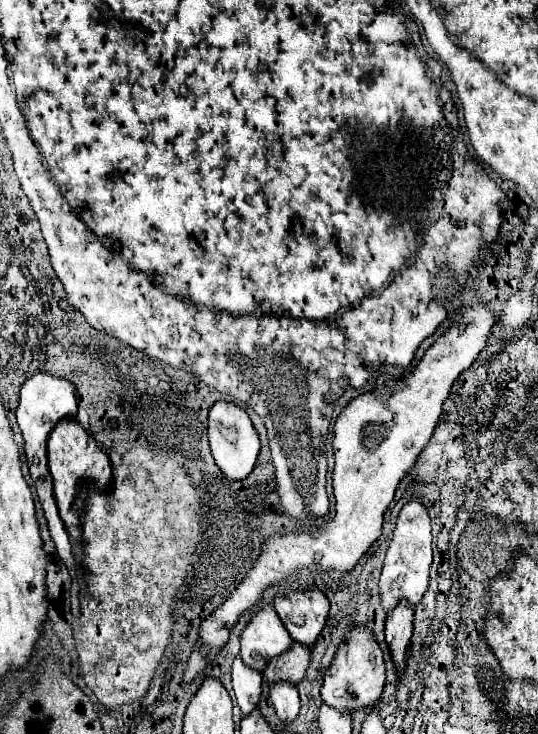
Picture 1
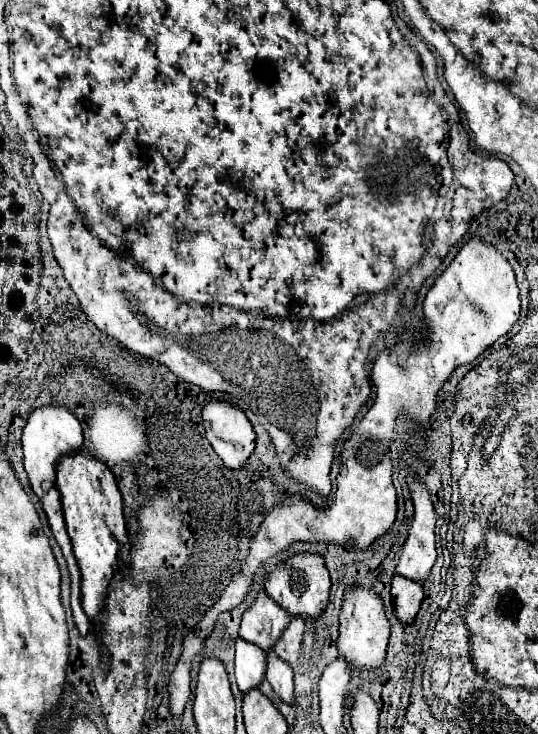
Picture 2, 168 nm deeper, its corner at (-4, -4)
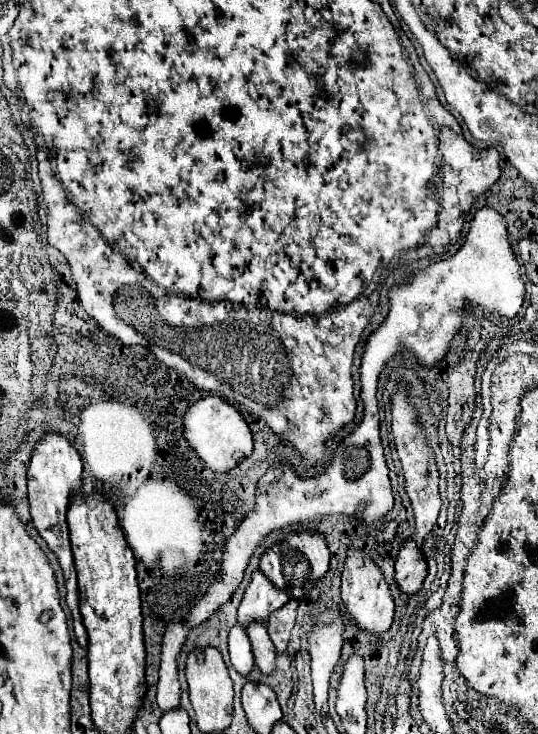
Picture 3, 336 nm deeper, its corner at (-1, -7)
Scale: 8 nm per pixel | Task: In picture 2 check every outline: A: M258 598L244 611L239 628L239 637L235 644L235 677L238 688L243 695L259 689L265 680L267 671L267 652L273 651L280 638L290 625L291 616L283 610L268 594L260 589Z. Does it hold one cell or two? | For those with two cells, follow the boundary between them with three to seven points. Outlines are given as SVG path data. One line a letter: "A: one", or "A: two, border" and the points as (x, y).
A: two, border (238, 637), (254, 643), (266, 653)

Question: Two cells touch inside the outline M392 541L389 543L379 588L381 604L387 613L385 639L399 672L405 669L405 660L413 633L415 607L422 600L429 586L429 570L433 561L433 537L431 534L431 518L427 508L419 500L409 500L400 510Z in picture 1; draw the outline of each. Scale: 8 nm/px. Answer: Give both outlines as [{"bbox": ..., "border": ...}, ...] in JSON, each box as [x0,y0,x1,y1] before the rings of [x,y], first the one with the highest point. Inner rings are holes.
[{"bbox":[379,500,433,613],"border":[[[409,500],[399,513],[379,578],[381,604],[386,613],[403,602],[417,607],[429,586],[429,570],[433,561],[431,518],[425,505],[419,500]]]},{"bbox":[385,603,415,672],"border":[[[409,603],[399,605],[387,613],[385,639],[399,672],[405,669],[405,660],[409,650],[410,639],[413,633],[415,607]]]}]

